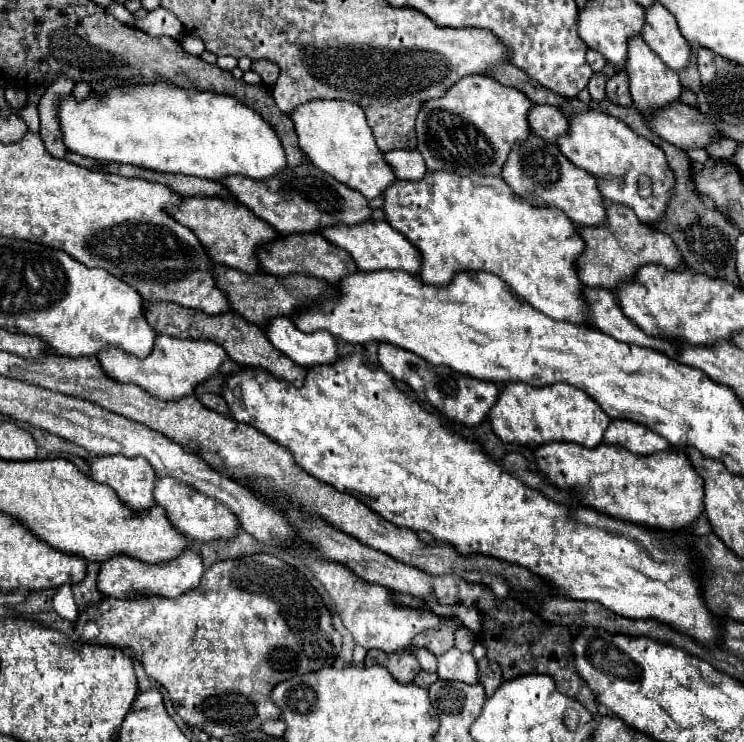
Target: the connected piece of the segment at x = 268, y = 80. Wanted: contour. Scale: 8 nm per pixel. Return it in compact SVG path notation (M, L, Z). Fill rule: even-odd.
M255 60L253 66L251 66L251 70L257 72L257 74L261 74L263 82L267 86L273 86L277 82L277 78L279 78L279 66L275 62L271 62L271 60Z

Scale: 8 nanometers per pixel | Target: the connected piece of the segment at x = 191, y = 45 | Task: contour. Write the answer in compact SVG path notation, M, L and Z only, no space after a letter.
M185 36L185 38L181 40L181 46L183 46L183 50L185 50L187 54L195 54L195 56L201 56L201 52L205 50L203 40L199 40L199 38L195 38L195 36Z

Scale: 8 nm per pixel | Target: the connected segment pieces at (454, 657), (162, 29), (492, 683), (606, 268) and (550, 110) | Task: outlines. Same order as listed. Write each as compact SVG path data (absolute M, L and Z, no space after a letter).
M451 648L437 658L437 674L441 680L459 680L465 684L477 682L477 660L471 652L461 652Z
M157 8L147 12L147 16L137 18L133 22L135 28L151 34L151 36L171 36L175 40L183 38L183 26L179 20L165 8Z
M481 658L479 660L479 682L485 686L487 696L493 696L493 692L499 688L499 684L503 682L501 678L501 668L497 662L489 660L489 658Z
M609 204L605 208L605 222L601 226L577 226L577 232L585 240L585 250L575 260L575 266L579 280L587 286L613 290L619 280L631 278L639 266L651 262L667 268L683 268L683 260L679 258L679 250L675 250L671 238L639 222L629 206Z
M535 104L529 114L527 114L529 126L531 130L541 136L547 138L549 142L555 142L555 138L559 138L559 134L567 132L567 118L563 116L563 112L551 104Z

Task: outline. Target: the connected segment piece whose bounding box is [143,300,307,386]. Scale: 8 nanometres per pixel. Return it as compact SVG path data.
M143 300L143 312L145 312L145 320L157 334L171 334L171 336L195 338L195 340L211 340L211 342L217 342L219 346L223 346L227 356L231 360L235 360L237 364L263 368L267 372L271 372L275 378L289 380L293 386L301 386L305 380L307 370L303 370L301 366L295 366L295 362L291 362L285 354L279 354L279 350L275 350L271 346L265 332L259 326L247 322L245 318L239 318L239 314L235 314L235 312L223 312L223 314L209 316L209 314L203 314L201 310L183 308L175 302L163 302L163 300Z

